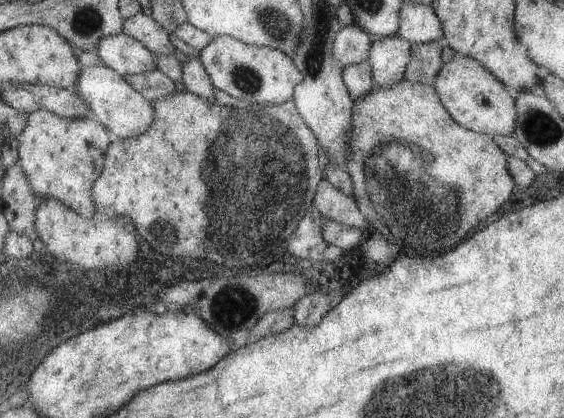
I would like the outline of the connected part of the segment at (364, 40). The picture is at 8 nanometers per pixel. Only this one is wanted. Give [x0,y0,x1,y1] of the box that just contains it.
[333,22,373,66]

